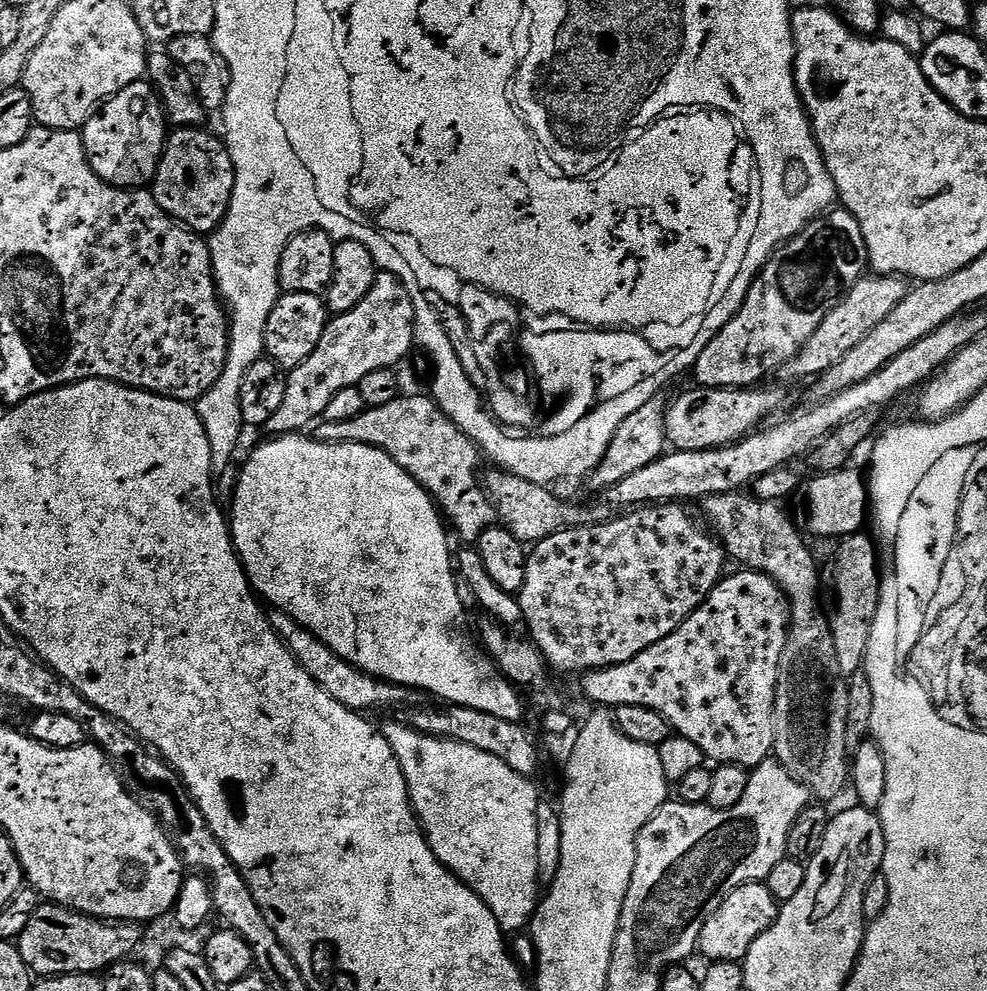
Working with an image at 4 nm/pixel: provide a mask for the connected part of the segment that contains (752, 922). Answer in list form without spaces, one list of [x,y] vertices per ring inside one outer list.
[[[749,882],[738,886],[738,890],[734,890],[730,898],[726,898],[726,902],[722,902],[722,906],[718,906],[714,914],[710,914],[709,921],[702,928],[699,955],[704,955],[705,961],[708,962],[722,964],[743,962],[750,946],[754,946],[756,939],[766,934],[766,930],[770,930],[770,926],[778,918],[780,905],[781,901],[774,898],[767,883]]]

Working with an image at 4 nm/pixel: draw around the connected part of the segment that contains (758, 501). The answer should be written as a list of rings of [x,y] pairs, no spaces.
[[[741,490],[707,496],[699,501],[698,508],[705,512],[725,553],[740,563],[737,565],[771,577],[788,602],[788,637],[776,683],[774,756],[795,780],[807,786],[817,801],[829,802],[850,784],[848,719],[852,716],[852,696],[836,657],[832,621],[827,615],[820,616],[820,572],[816,560],[795,522],[775,500],[763,500],[751,491]]]

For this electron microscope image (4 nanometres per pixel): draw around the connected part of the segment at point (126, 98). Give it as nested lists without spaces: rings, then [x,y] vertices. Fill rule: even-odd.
[[[148,82],[126,86],[105,100],[102,107],[89,116],[82,129],[84,149],[94,174],[116,188],[151,185],[156,179],[160,158],[164,155],[164,141],[169,132],[160,93]]]

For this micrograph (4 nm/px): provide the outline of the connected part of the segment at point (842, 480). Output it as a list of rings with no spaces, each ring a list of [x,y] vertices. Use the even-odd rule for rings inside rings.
[[[845,466],[838,470],[809,475],[800,486],[799,495],[804,496],[804,508],[816,527],[816,532],[824,540],[839,541],[846,536],[863,533],[864,519],[870,516],[870,484],[858,469]]]

